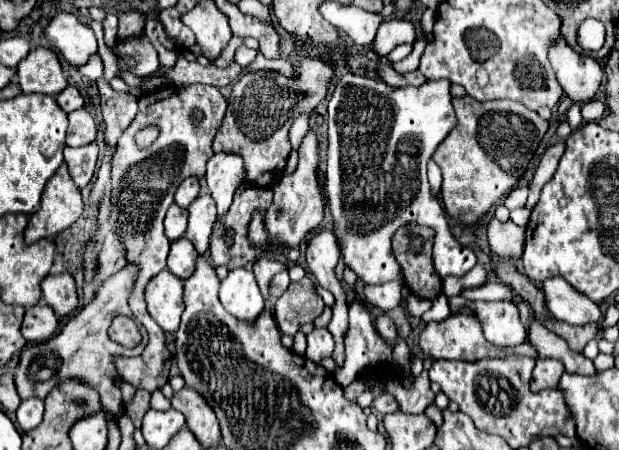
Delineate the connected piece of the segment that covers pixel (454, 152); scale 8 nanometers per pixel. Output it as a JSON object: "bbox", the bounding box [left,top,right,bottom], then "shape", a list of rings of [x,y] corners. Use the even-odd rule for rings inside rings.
{"bbox":[433,95,547,223],"shape":[[[465,95],[453,99],[453,107],[457,125],[439,143],[433,159],[443,171],[441,197],[447,213],[463,223],[475,223],[519,183],[529,165],[529,159],[533,157],[533,151],[547,131],[547,121],[517,101],[479,103]]]}

